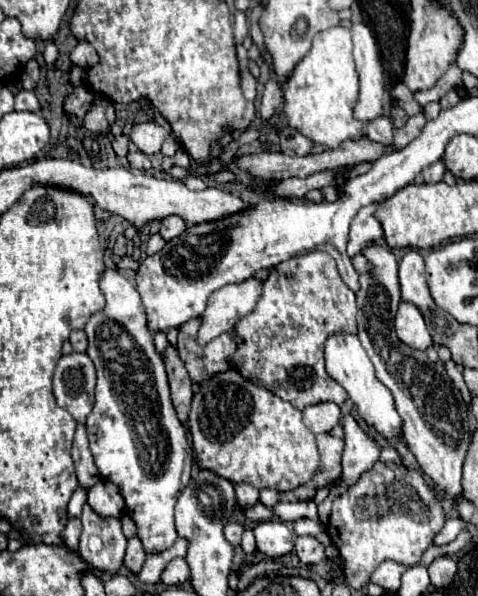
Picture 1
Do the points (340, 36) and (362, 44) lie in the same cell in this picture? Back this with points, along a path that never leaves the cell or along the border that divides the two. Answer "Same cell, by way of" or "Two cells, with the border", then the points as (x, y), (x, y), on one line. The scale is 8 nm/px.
Two cells, with the border (349, 26), (353, 40), (353, 57), (360, 79), (359, 98), (354, 108), (354, 116), (366, 124)

